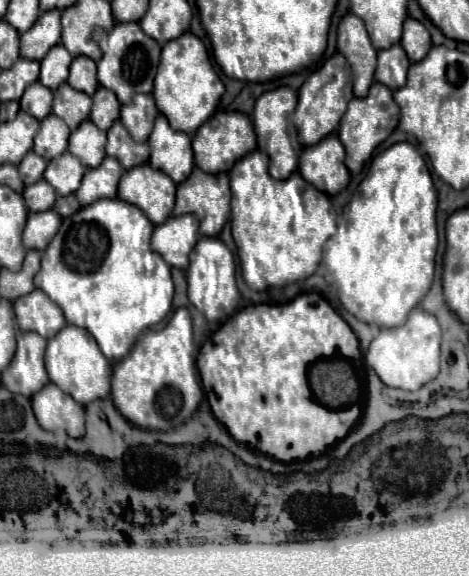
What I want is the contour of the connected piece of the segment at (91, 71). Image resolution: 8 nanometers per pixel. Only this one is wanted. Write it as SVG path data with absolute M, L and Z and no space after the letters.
M75 57L69 69L69 79L67 83L73 89L79 89L87 95L93 95L95 89L99 87L97 83L97 69L95 69L95 61L89 57Z

